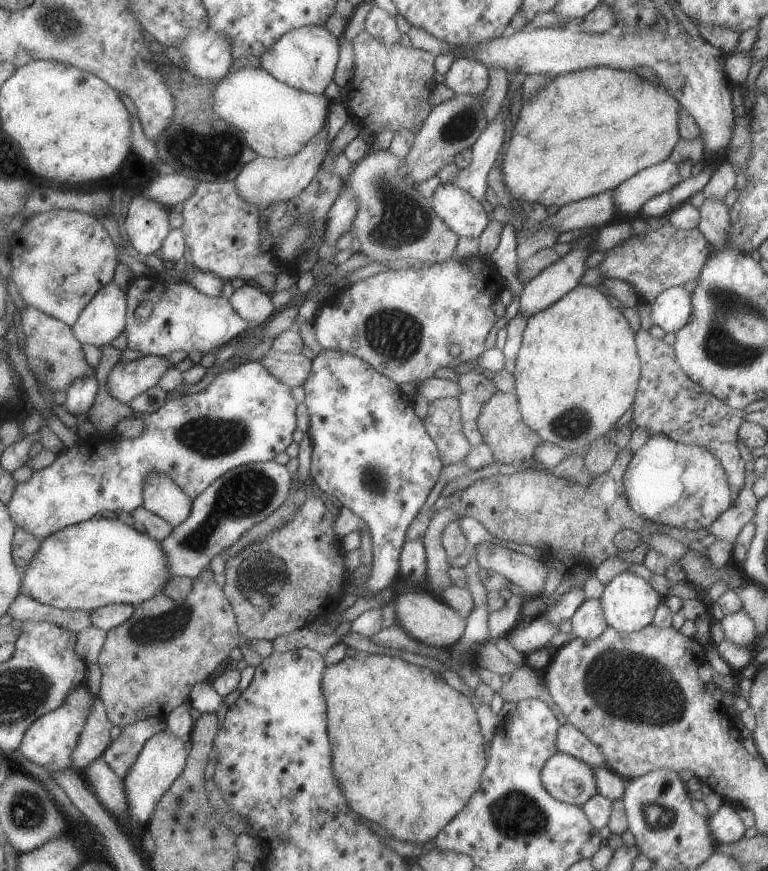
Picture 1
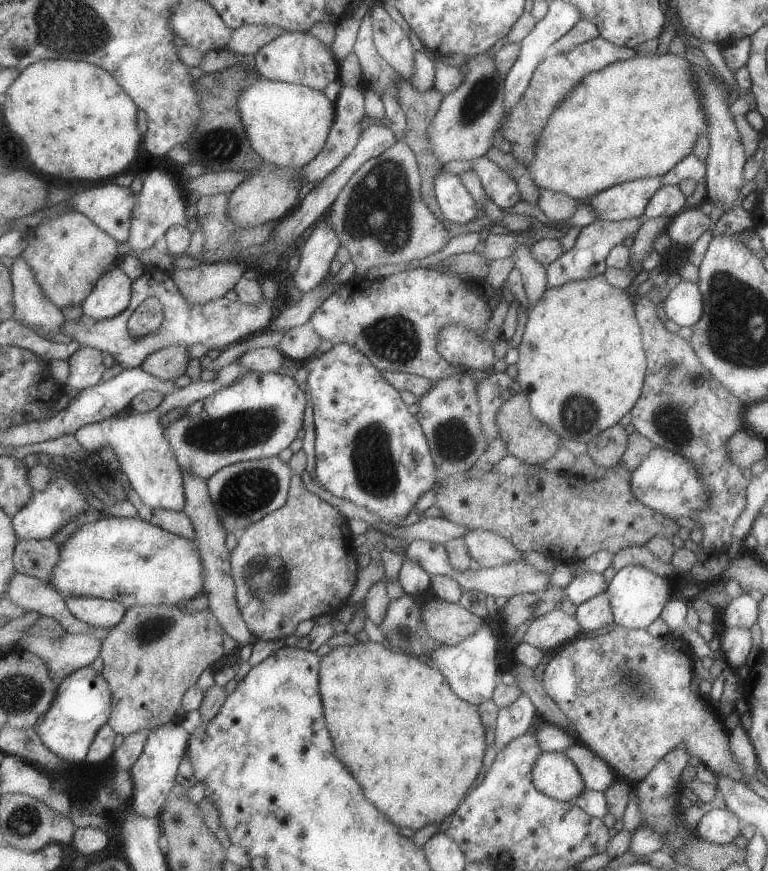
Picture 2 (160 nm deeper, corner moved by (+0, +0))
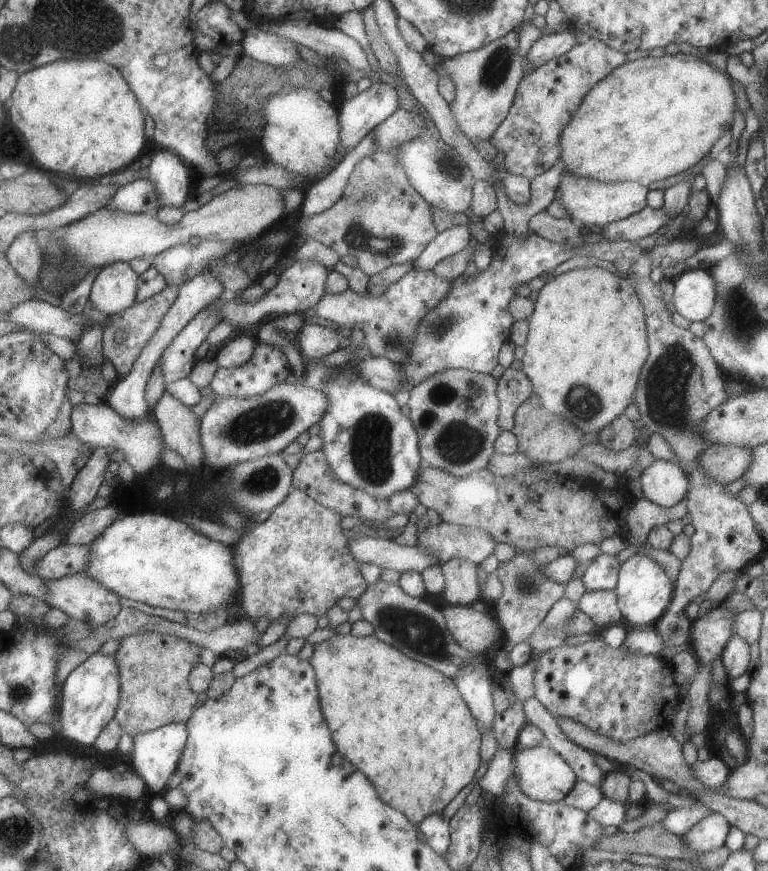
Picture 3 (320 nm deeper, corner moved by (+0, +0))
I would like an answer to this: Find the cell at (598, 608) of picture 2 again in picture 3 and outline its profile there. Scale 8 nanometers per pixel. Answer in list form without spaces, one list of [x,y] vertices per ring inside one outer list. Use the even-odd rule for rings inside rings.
[[[614,589],[587,591],[579,597],[578,610],[589,615],[599,626],[621,622]]]

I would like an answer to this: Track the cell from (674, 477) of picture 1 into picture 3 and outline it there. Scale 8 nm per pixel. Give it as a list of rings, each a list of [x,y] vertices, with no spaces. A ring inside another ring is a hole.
[[[655,459],[640,474],[641,492],[653,504],[669,508],[686,494],[688,480],[675,464]]]

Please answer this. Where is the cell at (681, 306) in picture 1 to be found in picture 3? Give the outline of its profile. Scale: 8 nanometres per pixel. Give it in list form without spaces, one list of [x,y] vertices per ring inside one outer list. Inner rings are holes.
[[[707,268],[691,269],[690,271],[682,271],[679,276],[672,278],[674,291],[672,294],[673,308],[676,312],[687,320],[699,321],[705,320],[705,317],[710,315],[715,304],[715,285],[710,270]]]

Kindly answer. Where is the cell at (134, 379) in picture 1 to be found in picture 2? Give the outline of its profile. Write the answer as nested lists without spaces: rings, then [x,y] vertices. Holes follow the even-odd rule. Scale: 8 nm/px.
[[[169,345],[149,353],[140,364],[145,372],[161,380],[174,381],[181,376],[190,360],[187,346]]]

